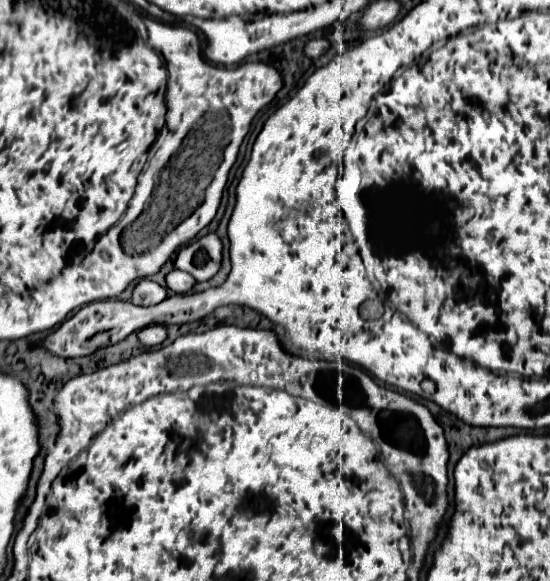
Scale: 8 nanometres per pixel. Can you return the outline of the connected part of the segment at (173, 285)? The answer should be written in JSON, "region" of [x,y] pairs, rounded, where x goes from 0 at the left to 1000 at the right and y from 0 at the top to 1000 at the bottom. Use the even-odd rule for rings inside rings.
{"region":[[[313,465],[298,482],[302,482],[302,492],[320,506],[338,506],[356,489],[356,482],[342,468],[327,468],[327,465]]]}

